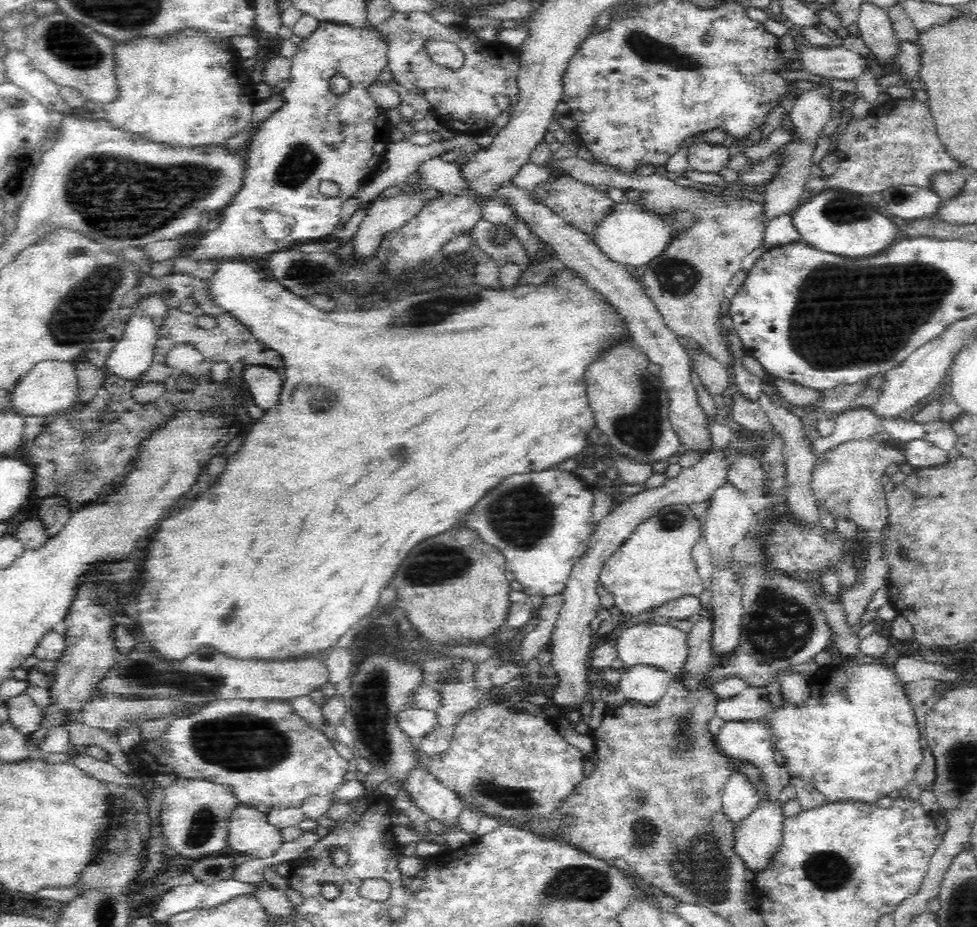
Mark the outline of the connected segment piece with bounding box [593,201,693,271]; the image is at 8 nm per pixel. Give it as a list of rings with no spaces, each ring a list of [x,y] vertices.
[[[618,202],[614,214],[598,224],[598,232],[594,238],[595,244],[612,260],[622,263],[632,271],[644,269],[645,264],[652,258],[660,256],[664,248],[672,242],[671,234],[676,229],[687,227],[693,220],[691,216],[653,216],[646,214],[644,204],[636,202]]]

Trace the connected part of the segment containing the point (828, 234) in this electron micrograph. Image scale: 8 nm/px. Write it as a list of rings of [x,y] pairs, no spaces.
[[[839,189],[818,190],[816,196],[792,211],[792,221],[804,243],[824,253],[838,254],[838,257],[872,258],[894,247],[900,238],[898,226],[890,218],[870,210],[858,196]]]

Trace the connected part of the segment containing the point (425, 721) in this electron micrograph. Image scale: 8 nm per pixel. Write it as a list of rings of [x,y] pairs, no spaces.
[[[406,707],[396,713],[398,728],[411,739],[414,746],[420,744],[421,738],[436,726],[435,711]]]

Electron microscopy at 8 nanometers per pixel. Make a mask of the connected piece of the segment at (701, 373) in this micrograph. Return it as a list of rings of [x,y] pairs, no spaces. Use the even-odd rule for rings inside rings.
[[[696,345],[696,356],[691,358],[704,390],[712,396],[720,396],[728,392],[730,388],[730,373],[718,364],[713,358],[707,356],[699,345]]]

